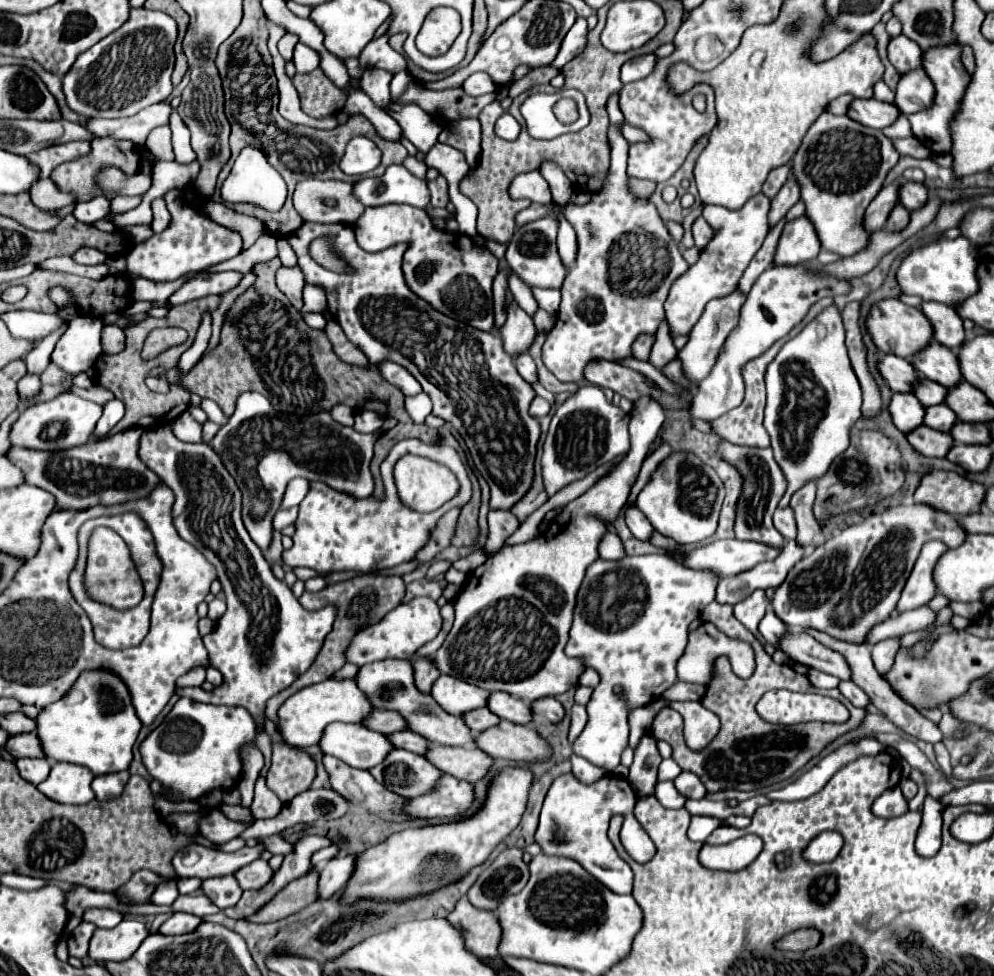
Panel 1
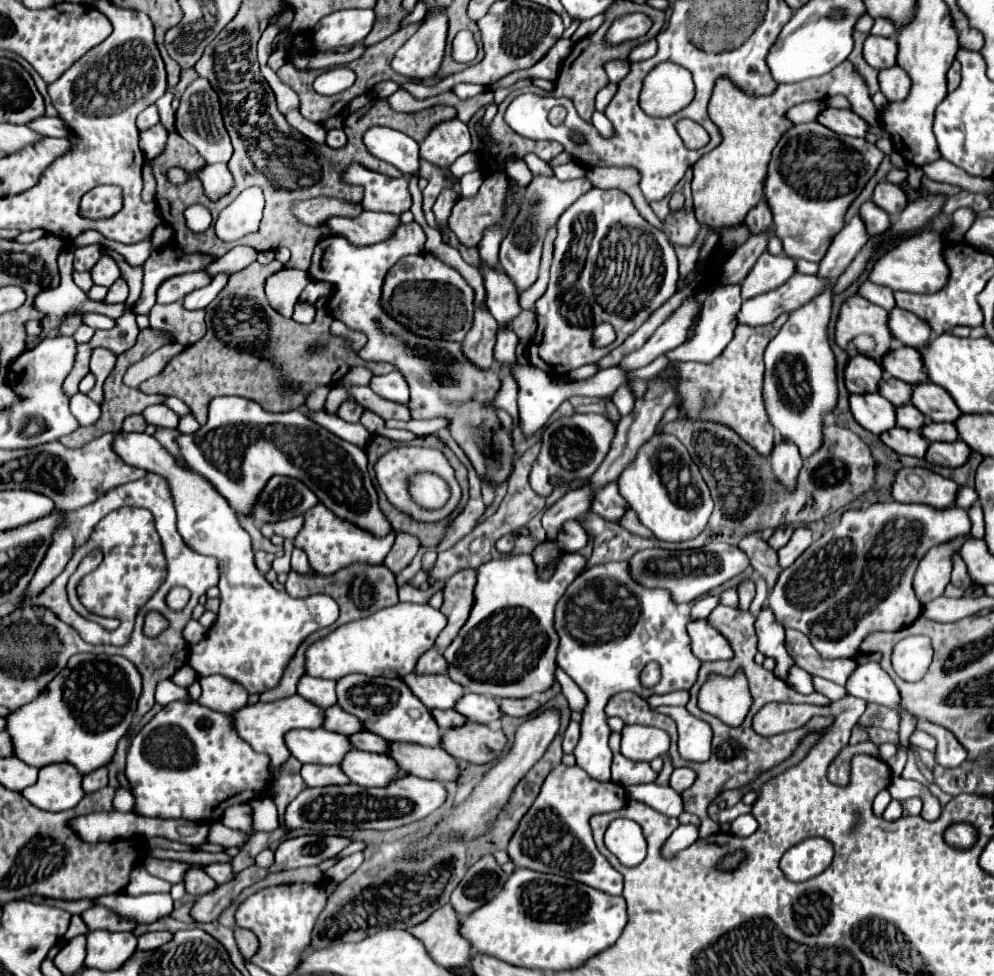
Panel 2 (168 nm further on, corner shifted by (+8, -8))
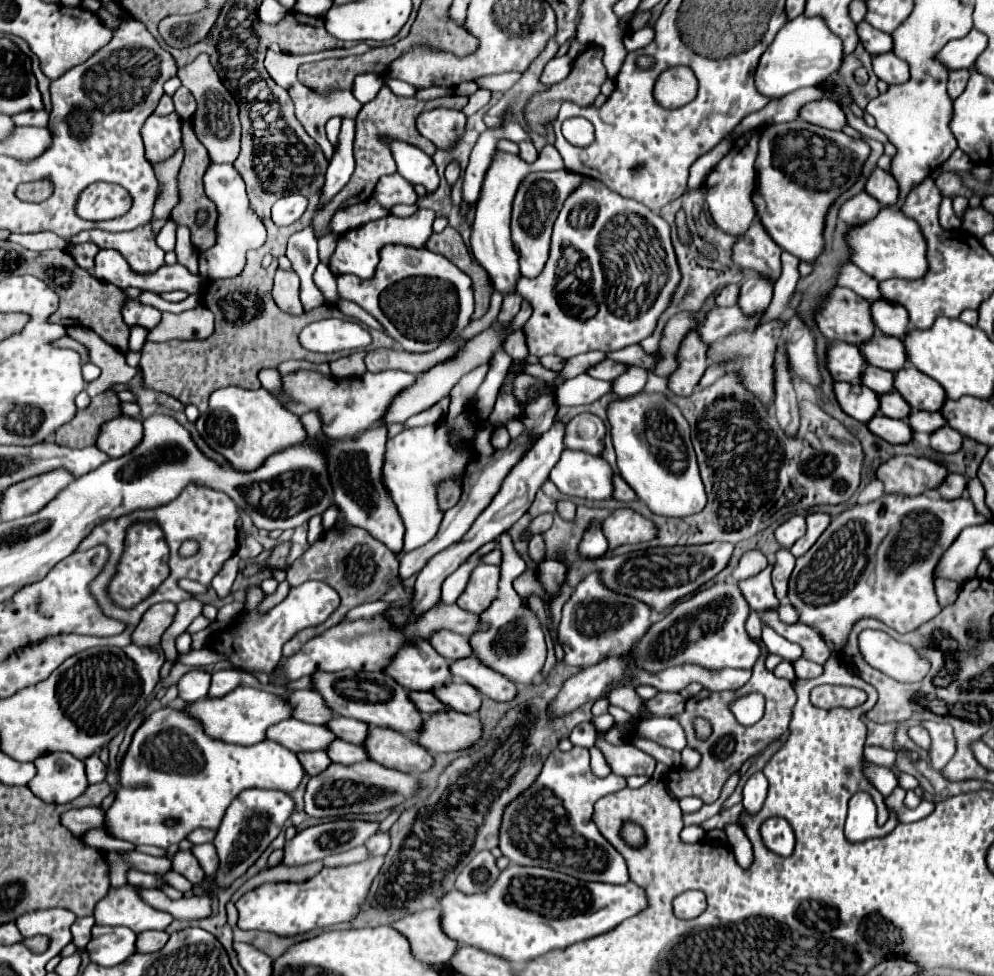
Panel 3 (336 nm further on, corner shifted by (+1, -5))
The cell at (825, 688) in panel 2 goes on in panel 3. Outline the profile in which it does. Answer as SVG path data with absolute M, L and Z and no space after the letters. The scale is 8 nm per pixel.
M804 657L796 659L792 665L794 665L794 671L796 671L796 679L812 679L812 677L818 677L822 673L822 665L808 661Z

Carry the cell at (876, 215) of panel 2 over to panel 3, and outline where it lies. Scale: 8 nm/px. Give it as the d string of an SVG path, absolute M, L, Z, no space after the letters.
M862 191L842 203L838 211L838 219L848 225L862 225L862 221L868 221L870 217L874 217L878 209L880 209L878 201L874 201L874 197Z

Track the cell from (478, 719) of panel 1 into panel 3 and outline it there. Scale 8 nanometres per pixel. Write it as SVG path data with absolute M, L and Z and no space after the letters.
M410 691L410 701L416 705L416 709L422 715L438 713L438 711L450 711L450 707L442 705L432 693L422 693L422 691Z

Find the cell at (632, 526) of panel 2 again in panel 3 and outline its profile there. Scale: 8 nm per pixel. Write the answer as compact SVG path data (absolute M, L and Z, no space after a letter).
M618 473L612 477L612 485L614 485L614 491L612 491L614 499L620 499L620 501L626 501L626 503L636 499L636 493L628 487L628 483Z

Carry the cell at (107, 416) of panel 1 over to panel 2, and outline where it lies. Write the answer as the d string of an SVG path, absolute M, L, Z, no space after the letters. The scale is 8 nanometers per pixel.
M81 392L71 398L71 412L81 426L93 426L101 418L101 406Z

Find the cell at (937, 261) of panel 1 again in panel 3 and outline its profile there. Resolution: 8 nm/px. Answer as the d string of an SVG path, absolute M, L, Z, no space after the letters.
M882 207L874 219L850 227L844 239L850 249L848 259L876 281L890 277L918 279L928 269L926 241L918 229L918 223L894 207Z

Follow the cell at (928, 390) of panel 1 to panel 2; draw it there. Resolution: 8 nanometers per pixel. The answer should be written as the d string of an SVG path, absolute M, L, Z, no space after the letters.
M887 376L887 380L883 380L883 388L879 388L879 394L885 396L887 400L891 400L895 406L901 406L901 404L911 402L913 386L907 382L901 382L893 376Z

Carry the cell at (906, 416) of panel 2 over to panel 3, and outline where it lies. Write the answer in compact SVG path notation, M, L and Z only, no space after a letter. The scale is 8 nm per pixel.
M888 391L884 395L878 395L880 401L880 413L892 419L904 419L910 415L910 407L906 405L906 401L902 401L902 397L898 397L896 391Z

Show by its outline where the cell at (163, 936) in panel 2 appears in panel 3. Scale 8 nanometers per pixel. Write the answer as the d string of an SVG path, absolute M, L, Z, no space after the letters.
M144 931L136 939L136 951L138 953L154 953L166 945L168 937L170 935L166 931Z

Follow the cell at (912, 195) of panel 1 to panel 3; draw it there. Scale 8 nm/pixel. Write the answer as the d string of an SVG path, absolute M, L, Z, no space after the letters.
M874 167L874 171L870 173L870 177L864 185L864 191L868 195L872 195L876 201L880 201L880 205L894 205L898 199L896 179L880 167Z

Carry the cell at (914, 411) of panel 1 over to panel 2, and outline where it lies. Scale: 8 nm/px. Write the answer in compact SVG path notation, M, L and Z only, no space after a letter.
M851 394L851 412L863 428L877 436L897 426L897 406L881 394Z

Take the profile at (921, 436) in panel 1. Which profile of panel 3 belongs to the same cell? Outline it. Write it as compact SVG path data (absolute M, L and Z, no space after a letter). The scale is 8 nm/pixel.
M878 413L876 417L872 417L872 419L866 423L866 427L868 427L874 435L882 437L882 439L888 441L888 443L908 443L908 441L912 439L912 431L910 431L910 427L906 425L906 421L888 419L888 417L882 415L882 413Z

